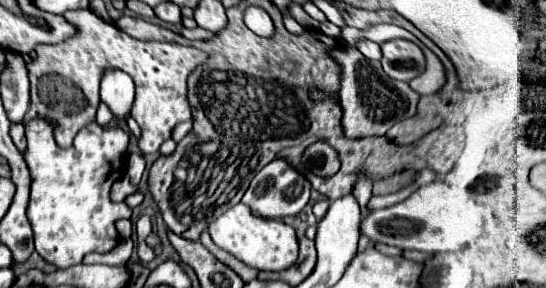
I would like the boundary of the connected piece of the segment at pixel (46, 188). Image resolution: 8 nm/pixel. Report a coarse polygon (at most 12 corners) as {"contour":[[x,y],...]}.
{"contour":[[25,121],[29,221],[57,269],[119,245],[129,133]]}

